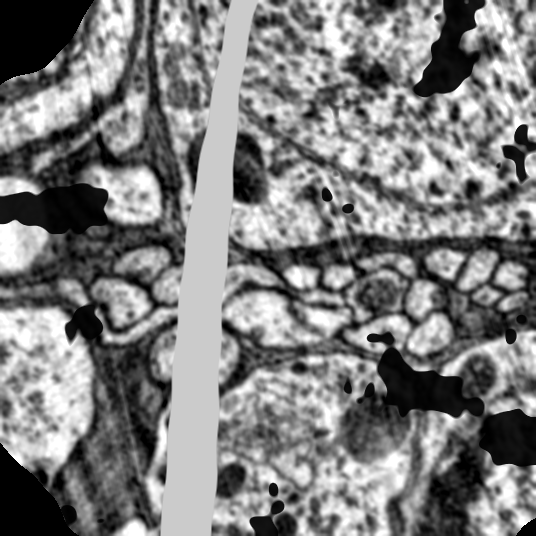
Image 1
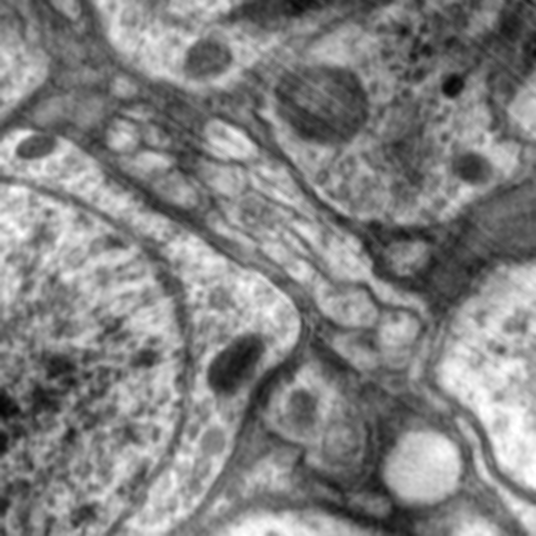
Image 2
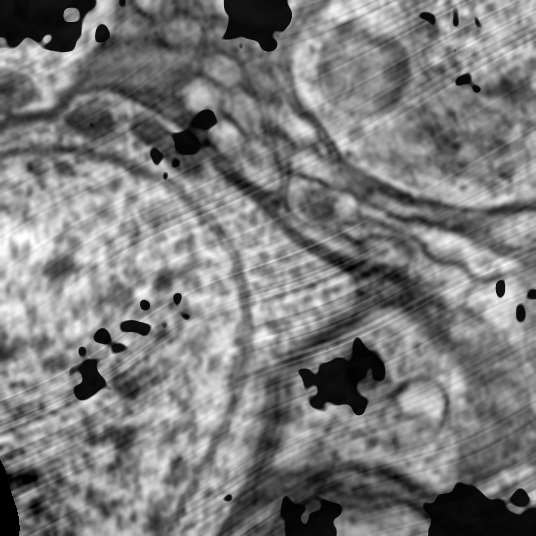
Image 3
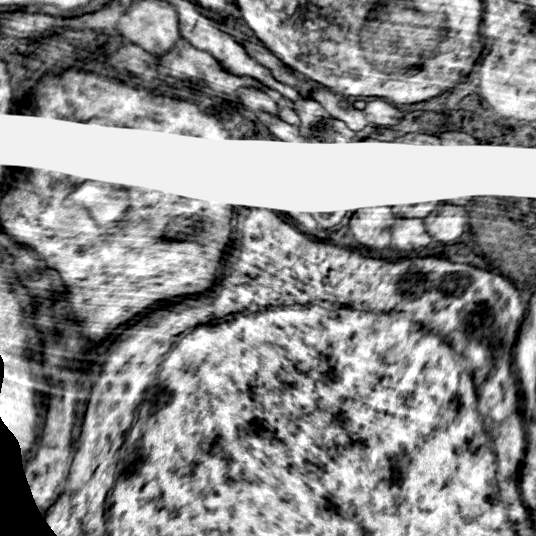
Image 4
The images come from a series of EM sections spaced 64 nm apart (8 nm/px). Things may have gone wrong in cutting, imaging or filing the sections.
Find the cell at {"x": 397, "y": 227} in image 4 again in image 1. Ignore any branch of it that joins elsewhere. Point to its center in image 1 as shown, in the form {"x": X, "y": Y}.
{"x": 476, "y": 271}

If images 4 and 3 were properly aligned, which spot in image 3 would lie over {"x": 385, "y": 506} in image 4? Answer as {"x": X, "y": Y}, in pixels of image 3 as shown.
{"x": 34, "y": 305}

